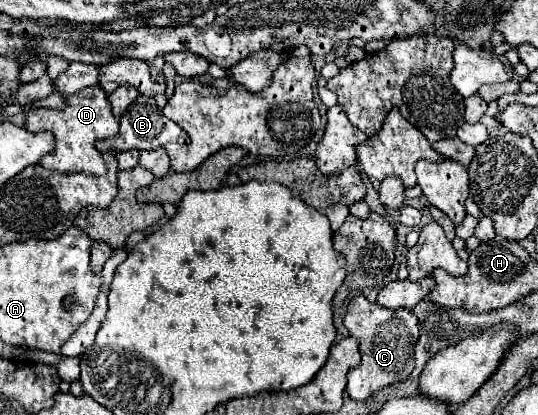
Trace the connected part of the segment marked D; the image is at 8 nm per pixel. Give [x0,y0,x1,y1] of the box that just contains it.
[26,87,118,175]

